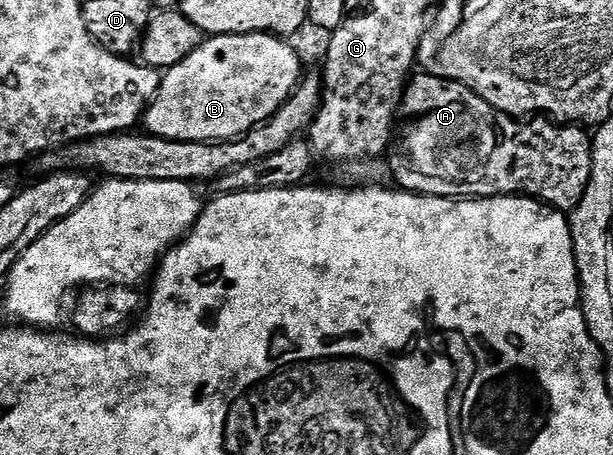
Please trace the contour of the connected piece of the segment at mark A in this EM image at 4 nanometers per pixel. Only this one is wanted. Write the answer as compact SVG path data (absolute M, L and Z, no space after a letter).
M416 73L403 91L401 114L407 117L407 123L401 126L403 138L394 139L385 162L391 165L392 176L400 182L396 183L412 194L456 200L523 195L537 198L557 210L570 212L583 198L591 179L593 138L582 125L559 125L546 117L535 116L530 119L531 126L526 126L523 123L526 121L494 110L484 98L460 82L450 82L436 74Z

